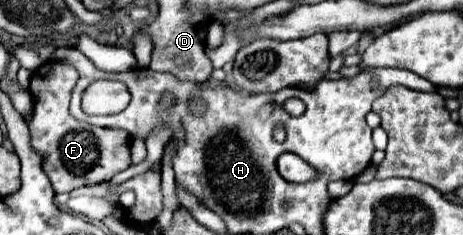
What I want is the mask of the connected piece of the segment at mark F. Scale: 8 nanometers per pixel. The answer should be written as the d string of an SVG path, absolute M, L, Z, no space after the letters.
M47 61L31 75L29 91L33 95L31 149L41 155L43 171L55 193L69 193L77 187L111 181L113 175L129 167L129 135L123 129L103 129L81 123L69 115L71 91L77 83L77 69L65 61Z

